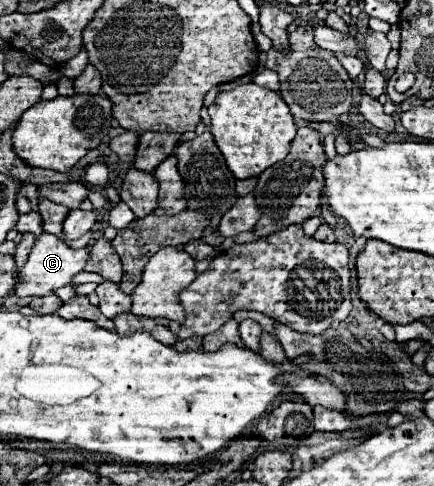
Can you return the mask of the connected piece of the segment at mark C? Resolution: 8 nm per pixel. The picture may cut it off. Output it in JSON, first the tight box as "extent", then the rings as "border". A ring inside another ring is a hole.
{"extent":[16,234,90,296],"border":[[[42,234],[36,238],[36,244],[28,256],[28,262],[18,272],[18,284],[16,294],[18,296],[46,296],[52,294],[56,288],[62,288],[72,282],[76,274],[84,270],[84,266],[90,262],[90,248],[70,248],[62,238],[56,238],[52,234]]]}

